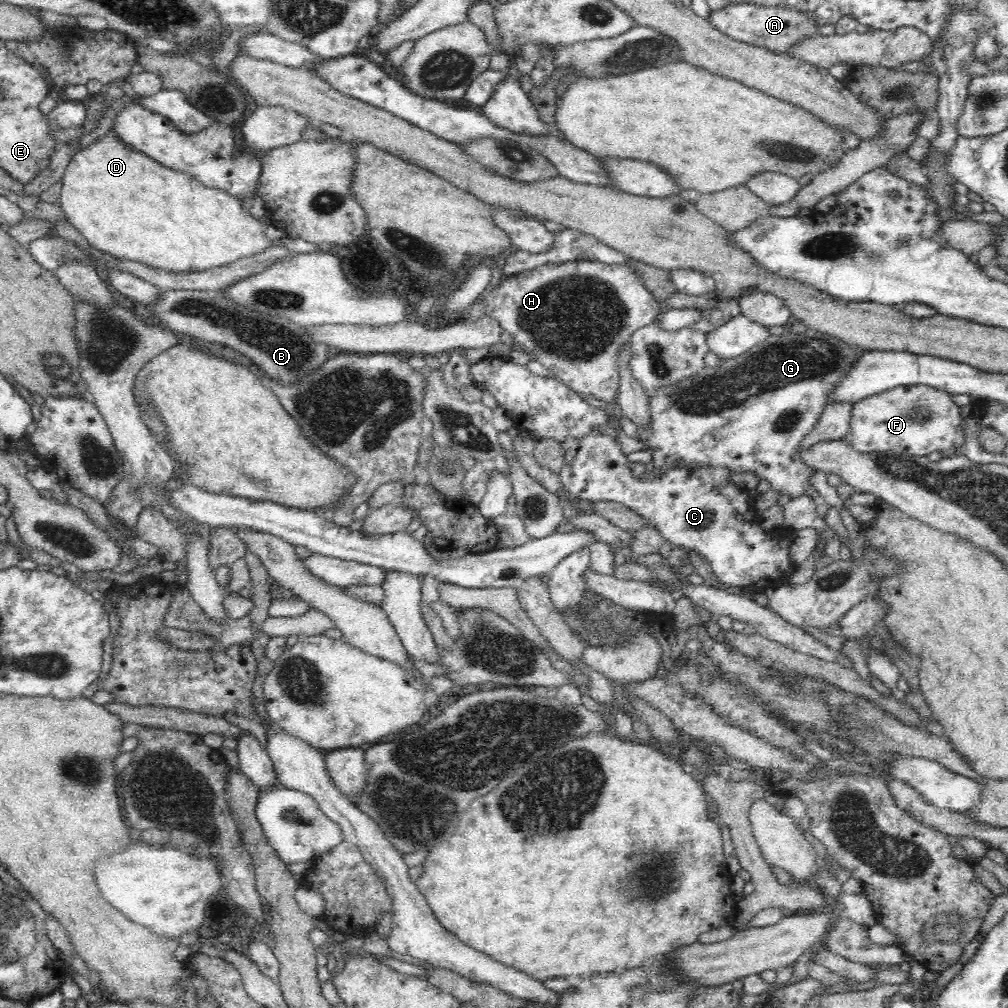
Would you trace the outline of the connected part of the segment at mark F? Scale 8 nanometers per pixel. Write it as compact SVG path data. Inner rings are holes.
M929 384L896 386L852 405L850 430L843 440L861 454L892 451L922 457L930 452L940 452L945 458L962 456L969 430L960 408L951 394Z

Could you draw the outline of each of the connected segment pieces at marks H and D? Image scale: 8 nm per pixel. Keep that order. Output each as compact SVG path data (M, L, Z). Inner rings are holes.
M570 260L561 263L549 262L542 266L537 266L534 270L520 272L516 276L507 276L500 285L497 285L490 293L483 295L484 299L484 312L492 315L492 318L498 319L500 326L503 330L507 330L515 340L516 347L523 349L528 354L532 355L533 359L538 361L553 377L562 380L569 388L572 388L578 395L594 396L594 400L602 400L606 404L616 404L618 394L621 388L621 375L620 375L620 350L622 346L626 346L631 341L632 334L639 328L650 324L656 320L661 314L661 304L654 296L654 293L646 287L642 274L638 273L636 269L632 269L630 265L616 266L614 264L604 264L602 262L594 262L590 260Z
M107 134L72 156L62 178L61 210L91 247L117 258L145 264L169 274L206 272L236 260L262 254L277 241L266 236L266 226L242 208L242 202L217 188L206 188L187 174L162 167L148 156L115 142Z

